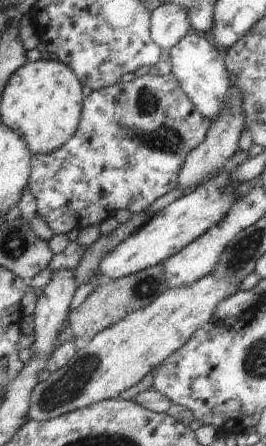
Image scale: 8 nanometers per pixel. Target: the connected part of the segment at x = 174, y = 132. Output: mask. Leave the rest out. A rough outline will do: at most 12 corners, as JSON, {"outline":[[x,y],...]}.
{"outline":[[174,74],[93,90],[34,154],[55,235],[146,212],[204,141]]}

